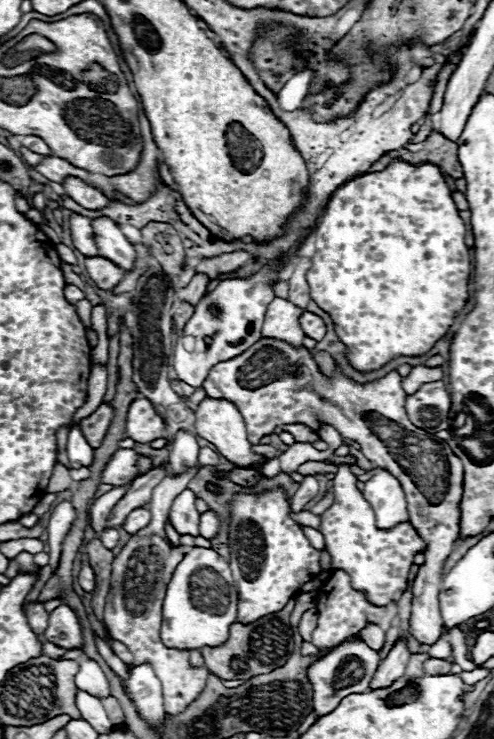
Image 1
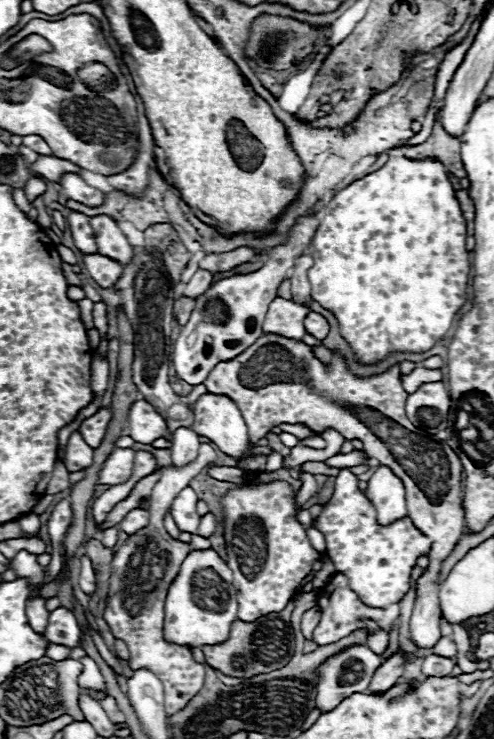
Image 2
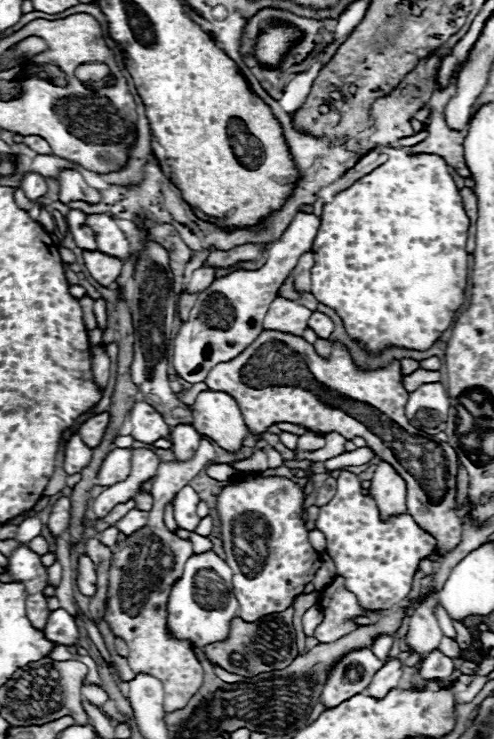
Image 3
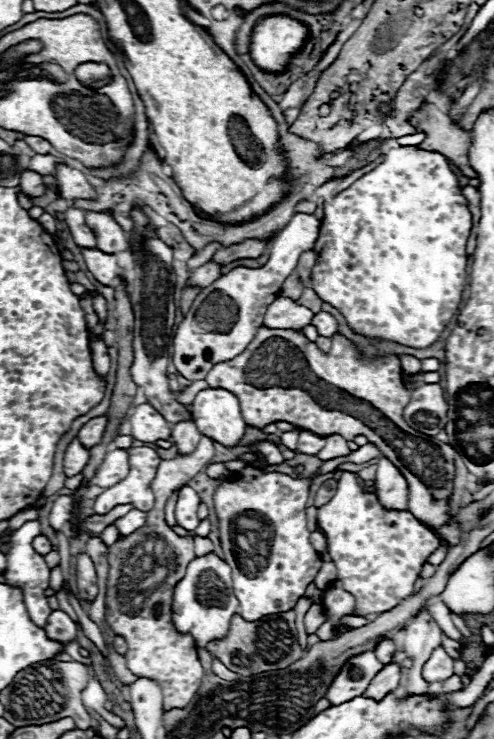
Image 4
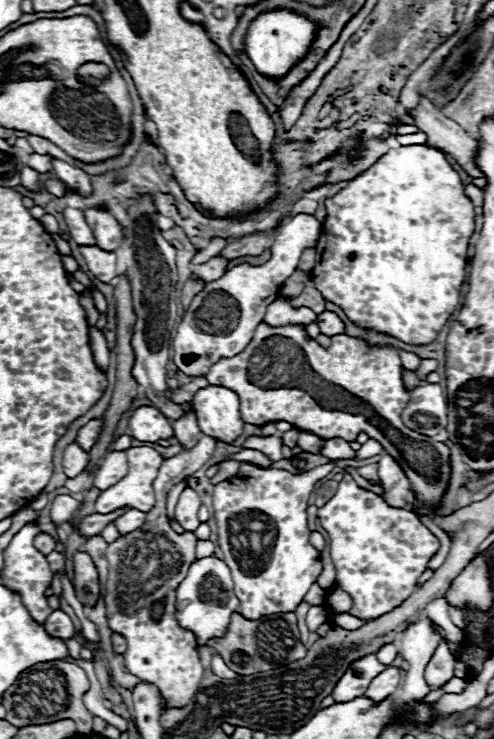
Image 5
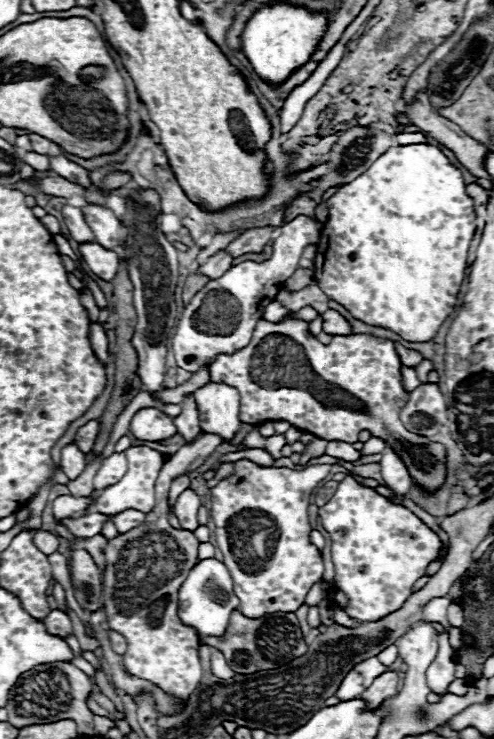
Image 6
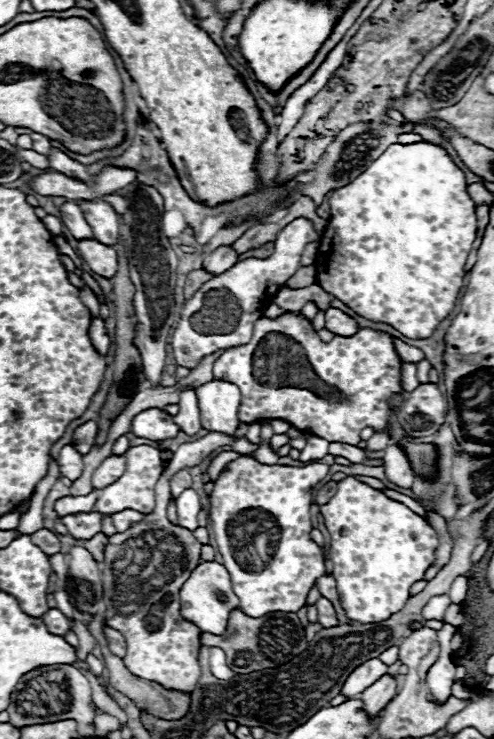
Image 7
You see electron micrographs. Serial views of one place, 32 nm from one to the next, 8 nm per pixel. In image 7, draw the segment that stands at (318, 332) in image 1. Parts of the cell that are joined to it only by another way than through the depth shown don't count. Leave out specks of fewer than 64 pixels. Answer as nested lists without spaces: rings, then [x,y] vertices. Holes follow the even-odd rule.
[[[328,308],[324,316],[326,316],[324,328],[334,332],[334,334],[338,334],[338,336],[352,336],[352,334],[358,332],[356,322],[350,316],[346,316],[344,312],[336,310],[336,308]]]

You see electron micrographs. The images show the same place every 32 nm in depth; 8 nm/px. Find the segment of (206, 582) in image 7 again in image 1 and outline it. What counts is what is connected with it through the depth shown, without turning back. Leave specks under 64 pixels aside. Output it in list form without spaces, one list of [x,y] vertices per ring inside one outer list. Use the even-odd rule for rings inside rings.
[[[192,548],[186,552],[178,568],[174,570],[174,576],[170,578],[164,604],[162,604],[162,644],[168,648],[178,650],[200,650],[204,646],[216,648],[218,644],[224,644],[228,640],[228,630],[236,622],[236,606],[238,606],[238,594],[234,588],[234,578],[230,572],[228,562],[212,548]]]

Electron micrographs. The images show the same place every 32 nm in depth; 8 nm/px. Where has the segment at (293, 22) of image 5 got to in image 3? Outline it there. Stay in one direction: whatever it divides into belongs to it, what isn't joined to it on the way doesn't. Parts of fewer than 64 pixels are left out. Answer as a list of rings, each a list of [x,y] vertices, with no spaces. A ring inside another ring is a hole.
[[[266,28],[264,34],[260,34],[258,38],[258,46],[256,46],[256,58],[262,64],[278,64],[280,56],[286,52],[286,48],[290,46],[290,42],[294,42],[298,38],[298,30],[294,28]]]

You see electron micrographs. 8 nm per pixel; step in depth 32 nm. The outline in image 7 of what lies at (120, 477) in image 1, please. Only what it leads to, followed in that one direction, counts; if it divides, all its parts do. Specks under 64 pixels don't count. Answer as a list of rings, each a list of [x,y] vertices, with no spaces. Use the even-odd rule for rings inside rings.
[[[108,456],[106,460],[102,460],[102,464],[98,466],[98,470],[92,476],[92,486],[94,488],[106,488],[106,484],[114,484],[114,480],[118,480],[118,476],[122,476],[122,472],[126,470],[126,458],[122,456]]]

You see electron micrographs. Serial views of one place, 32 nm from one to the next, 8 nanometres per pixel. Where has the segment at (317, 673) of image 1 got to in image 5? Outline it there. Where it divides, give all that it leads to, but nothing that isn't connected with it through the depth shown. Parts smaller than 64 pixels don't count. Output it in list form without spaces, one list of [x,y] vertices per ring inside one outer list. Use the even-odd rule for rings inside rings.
[[[374,654],[362,656],[362,660],[354,660],[354,664],[350,664],[350,668],[342,674],[330,696],[338,704],[342,700],[352,700],[354,696],[362,696],[362,692],[366,692],[374,676],[378,676],[384,668],[386,666],[380,664]]]

